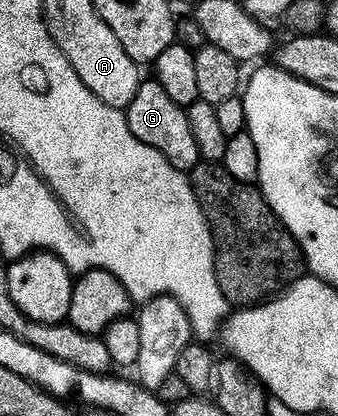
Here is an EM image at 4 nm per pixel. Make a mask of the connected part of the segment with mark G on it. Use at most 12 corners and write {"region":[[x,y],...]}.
{"region":[[141,79],[130,134],[185,174],[201,163],[185,105]]}

